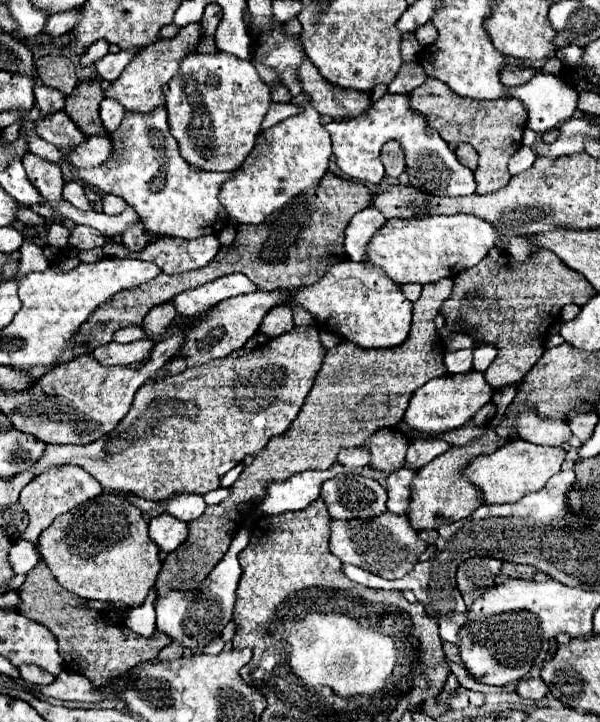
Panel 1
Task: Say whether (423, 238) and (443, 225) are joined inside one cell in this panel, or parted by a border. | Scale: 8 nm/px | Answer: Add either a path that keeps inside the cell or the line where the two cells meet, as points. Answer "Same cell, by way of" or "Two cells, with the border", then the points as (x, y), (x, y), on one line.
Same cell, by way of (433, 235)

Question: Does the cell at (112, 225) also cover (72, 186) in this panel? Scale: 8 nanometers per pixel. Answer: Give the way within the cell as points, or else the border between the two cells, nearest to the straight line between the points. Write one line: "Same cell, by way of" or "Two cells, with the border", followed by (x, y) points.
Two cells, with the border (63, 199), (67, 200), (70, 204), (73, 204), (73, 207), (76, 207), (81, 211), (88, 211), (92, 209)

